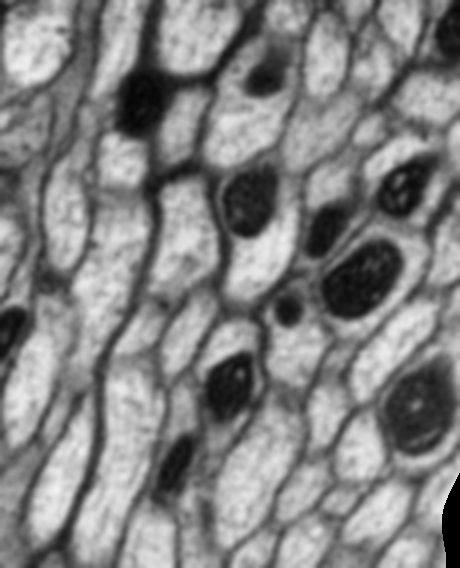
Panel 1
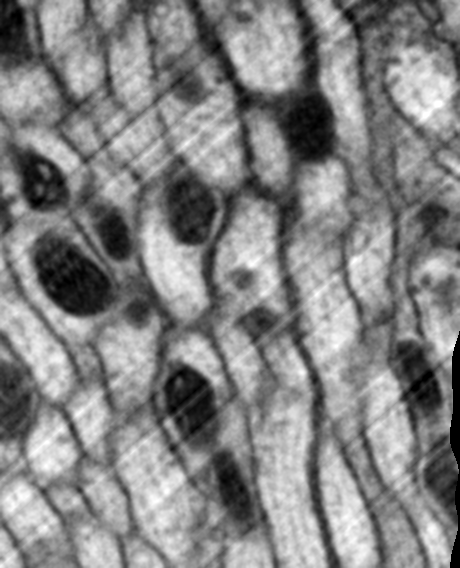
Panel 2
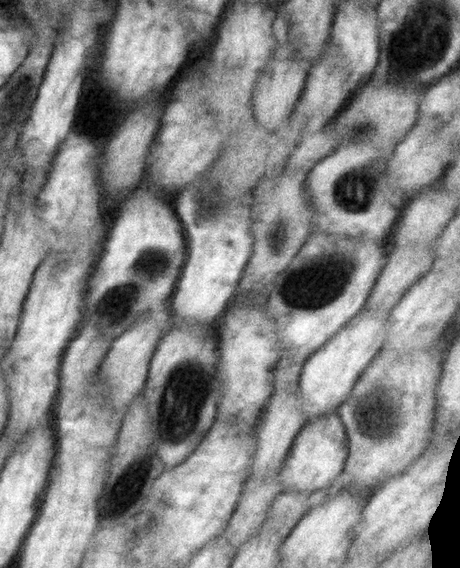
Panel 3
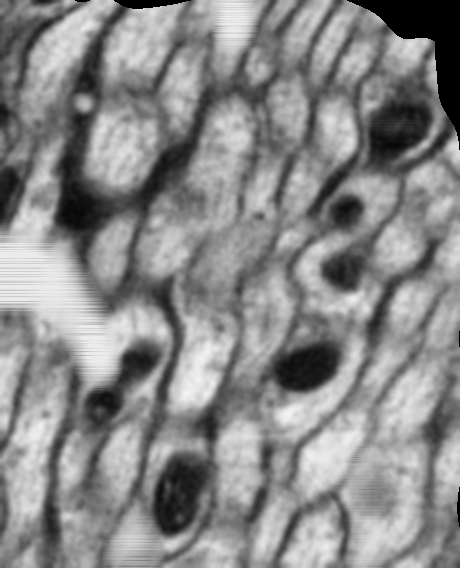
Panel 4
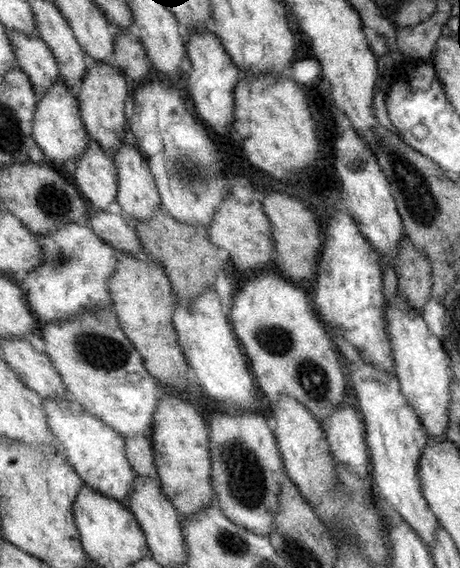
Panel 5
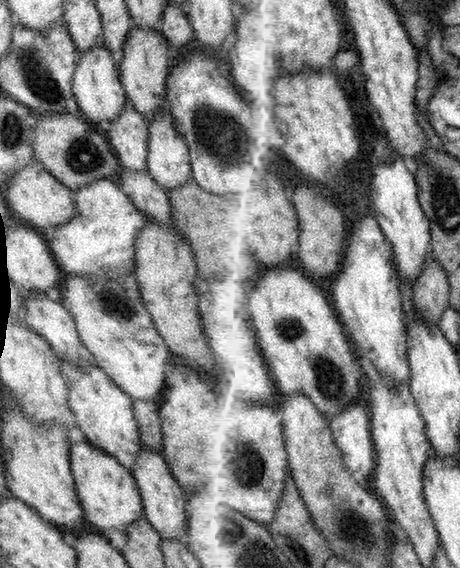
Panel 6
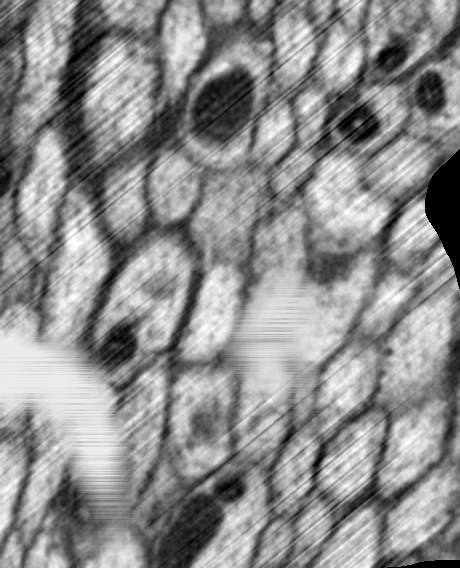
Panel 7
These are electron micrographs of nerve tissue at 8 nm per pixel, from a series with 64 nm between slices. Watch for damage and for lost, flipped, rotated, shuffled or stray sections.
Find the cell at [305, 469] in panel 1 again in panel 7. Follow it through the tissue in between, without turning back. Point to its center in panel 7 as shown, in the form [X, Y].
[274, 546]

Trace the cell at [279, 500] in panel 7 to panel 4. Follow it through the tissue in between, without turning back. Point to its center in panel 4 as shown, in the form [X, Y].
[268, 528]

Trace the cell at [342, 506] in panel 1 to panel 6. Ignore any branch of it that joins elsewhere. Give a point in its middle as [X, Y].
[142, 553]

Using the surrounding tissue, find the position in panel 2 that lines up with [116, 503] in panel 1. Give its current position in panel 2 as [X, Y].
[286, 524]

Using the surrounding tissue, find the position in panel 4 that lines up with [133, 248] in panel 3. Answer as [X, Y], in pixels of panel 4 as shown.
[124, 337]

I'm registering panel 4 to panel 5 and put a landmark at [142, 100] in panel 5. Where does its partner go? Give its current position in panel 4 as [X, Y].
[248, 120]

